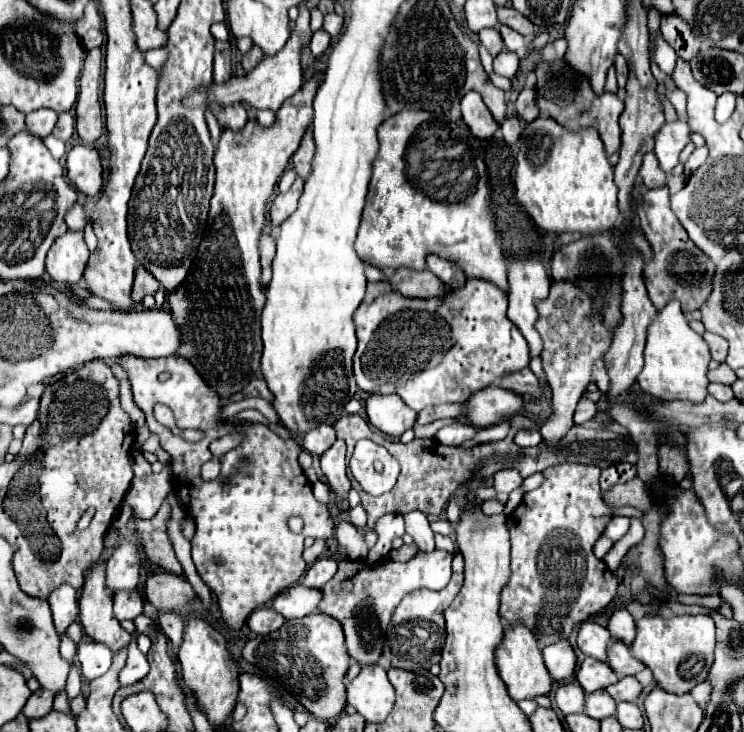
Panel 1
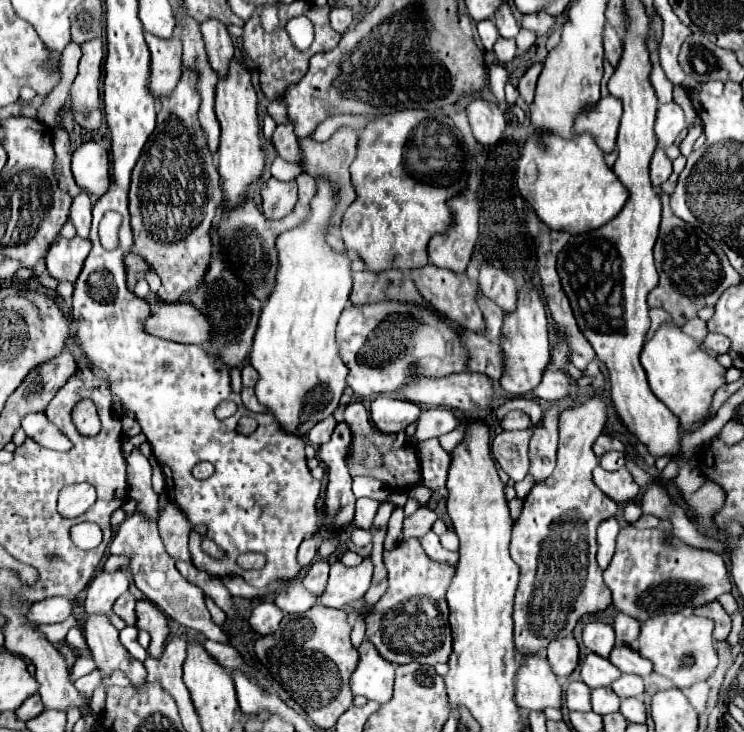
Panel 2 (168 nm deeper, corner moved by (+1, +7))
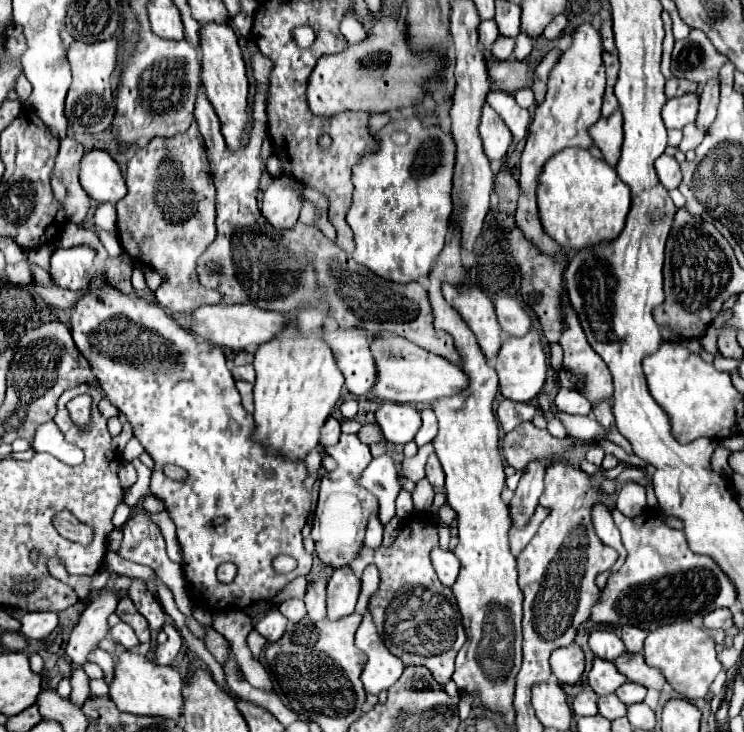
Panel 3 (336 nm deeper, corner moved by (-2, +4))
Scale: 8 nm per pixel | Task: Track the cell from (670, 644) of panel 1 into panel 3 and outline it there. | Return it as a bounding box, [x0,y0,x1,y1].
[643,620,721,700]

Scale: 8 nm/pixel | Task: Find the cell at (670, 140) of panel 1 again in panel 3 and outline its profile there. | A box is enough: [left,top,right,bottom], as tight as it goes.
[661,94,699,130]

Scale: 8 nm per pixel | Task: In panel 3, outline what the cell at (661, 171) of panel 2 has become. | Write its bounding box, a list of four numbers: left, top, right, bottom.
[655,154,681,190]

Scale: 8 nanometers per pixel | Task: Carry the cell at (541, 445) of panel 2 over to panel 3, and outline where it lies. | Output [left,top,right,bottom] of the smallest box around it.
[509,460,547,526]

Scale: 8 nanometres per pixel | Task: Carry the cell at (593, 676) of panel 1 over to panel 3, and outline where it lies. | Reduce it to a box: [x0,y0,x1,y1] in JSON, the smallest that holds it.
[587,658,627,696]

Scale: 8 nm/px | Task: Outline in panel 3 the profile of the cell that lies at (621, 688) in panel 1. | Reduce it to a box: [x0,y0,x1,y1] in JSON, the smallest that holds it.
[615,680,647,706]

